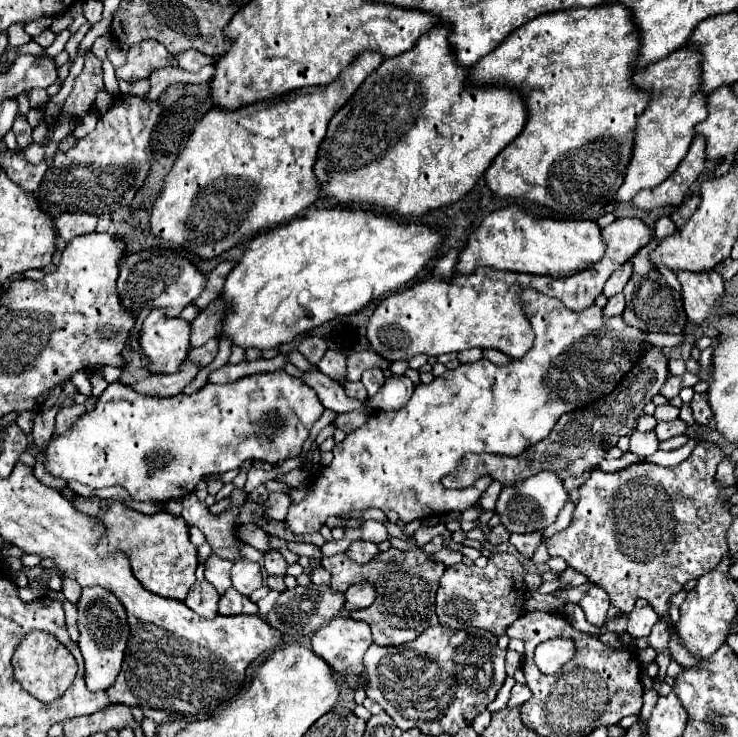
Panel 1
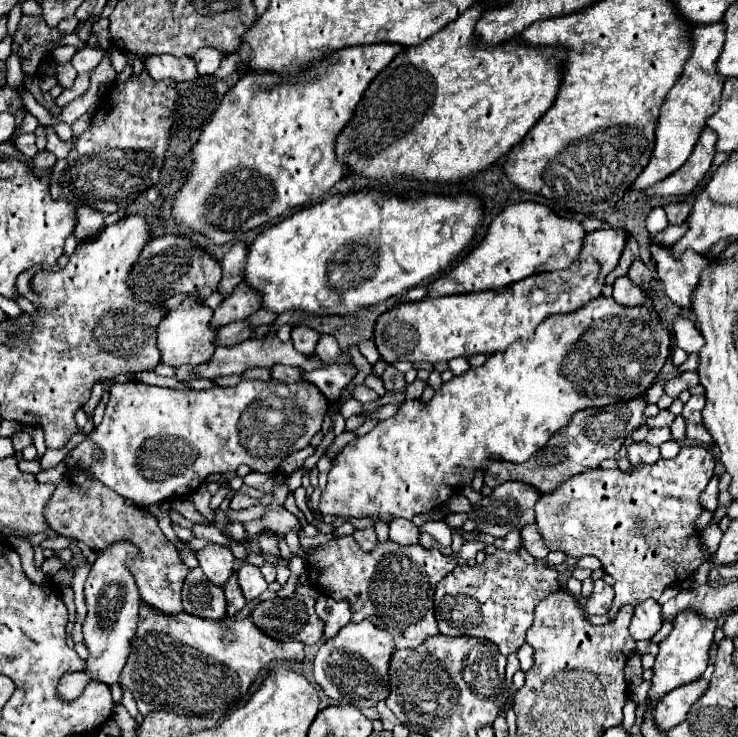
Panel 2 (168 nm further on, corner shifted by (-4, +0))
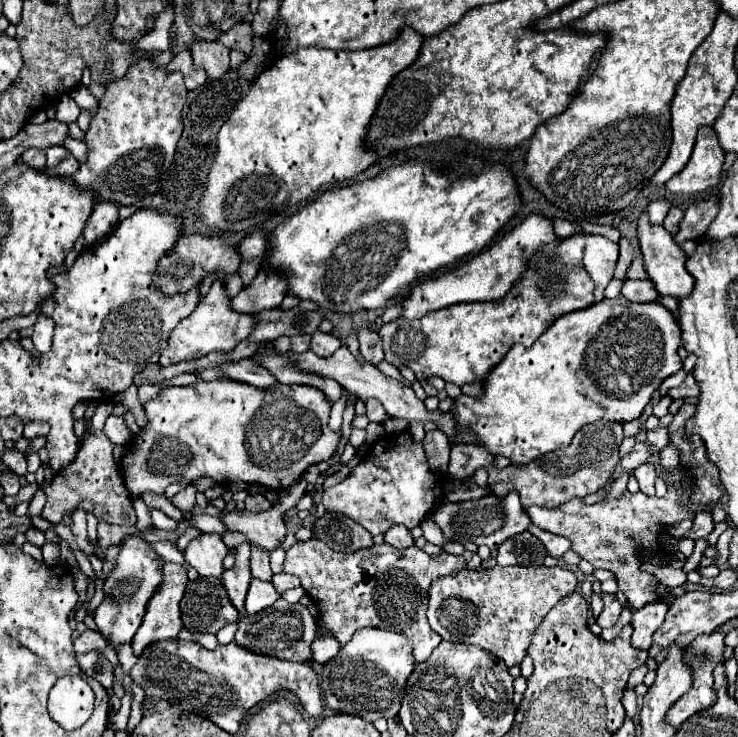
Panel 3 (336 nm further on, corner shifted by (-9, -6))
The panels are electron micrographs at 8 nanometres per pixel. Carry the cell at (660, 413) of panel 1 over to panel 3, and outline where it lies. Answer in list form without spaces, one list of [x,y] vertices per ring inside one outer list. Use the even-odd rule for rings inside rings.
[[[655,428],[655,430],[647,430],[647,444],[651,446],[651,450],[655,454],[659,454],[665,446],[667,446],[669,438],[667,438],[667,428]]]

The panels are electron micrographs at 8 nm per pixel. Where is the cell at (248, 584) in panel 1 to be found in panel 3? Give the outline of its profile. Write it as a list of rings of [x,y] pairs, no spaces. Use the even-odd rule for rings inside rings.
[[[253,578],[247,598],[245,598],[245,610],[247,610],[247,614],[257,614],[257,612],[269,608],[279,598],[281,598],[281,594],[273,588],[271,582],[263,582],[263,580]]]

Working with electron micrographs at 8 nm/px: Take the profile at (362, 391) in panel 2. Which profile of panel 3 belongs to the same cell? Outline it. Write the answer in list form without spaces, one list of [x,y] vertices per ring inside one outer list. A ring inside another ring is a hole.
[[[373,398],[367,402],[367,418],[371,422],[377,422],[377,424],[383,424],[385,420],[389,420],[387,412],[383,410],[383,404],[379,400],[373,400]]]

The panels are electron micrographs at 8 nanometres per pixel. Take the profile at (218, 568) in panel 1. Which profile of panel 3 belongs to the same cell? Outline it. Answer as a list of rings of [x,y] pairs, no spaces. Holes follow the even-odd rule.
[[[201,534],[191,540],[185,548],[185,562],[193,566],[203,578],[219,578],[223,574],[223,558],[227,556],[227,546],[221,540],[221,534]]]

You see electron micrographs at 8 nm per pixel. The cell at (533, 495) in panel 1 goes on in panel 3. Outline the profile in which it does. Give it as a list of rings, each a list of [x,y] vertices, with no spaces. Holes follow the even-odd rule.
[[[489,494],[485,498],[469,500],[469,502],[449,502],[441,498],[441,502],[439,504],[435,502],[435,506],[429,510],[429,518],[441,528],[447,540],[473,542],[477,546],[485,544],[491,550],[497,550],[505,538],[525,532],[527,526],[531,524],[531,520],[525,516],[525,510],[521,508],[521,502],[517,500],[517,494],[509,494],[505,498],[497,498]]]

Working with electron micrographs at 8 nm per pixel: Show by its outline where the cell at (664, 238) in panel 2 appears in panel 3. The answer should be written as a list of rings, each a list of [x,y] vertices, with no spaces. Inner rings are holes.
[[[711,196],[709,200],[699,202],[699,204],[691,204],[685,210],[685,216],[679,224],[679,232],[675,236],[677,244],[703,236],[715,216],[717,216],[717,196]]]

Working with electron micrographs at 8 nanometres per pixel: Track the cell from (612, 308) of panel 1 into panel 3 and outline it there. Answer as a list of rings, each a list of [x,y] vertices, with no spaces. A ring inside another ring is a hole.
[[[625,280],[621,294],[631,302],[653,302],[657,300],[657,292],[653,290],[653,282],[645,280]]]

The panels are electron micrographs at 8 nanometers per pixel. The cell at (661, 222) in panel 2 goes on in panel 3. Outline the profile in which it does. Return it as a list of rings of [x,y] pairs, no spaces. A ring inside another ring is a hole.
[[[653,200],[647,208],[647,214],[649,214],[649,220],[653,220],[653,224],[663,224],[663,218],[667,214],[667,210],[671,208],[671,204],[667,200]]]

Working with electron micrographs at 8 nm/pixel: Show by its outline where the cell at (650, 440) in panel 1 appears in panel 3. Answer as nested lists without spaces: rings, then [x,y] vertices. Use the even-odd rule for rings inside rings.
[[[643,464],[643,466],[639,466],[639,468],[633,472],[633,476],[637,478],[643,494],[647,494],[647,496],[653,496],[653,494],[655,494],[657,470],[655,470],[653,464]]]

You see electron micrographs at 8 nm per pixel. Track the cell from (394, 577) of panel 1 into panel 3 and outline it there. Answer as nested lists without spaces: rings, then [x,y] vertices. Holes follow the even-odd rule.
[[[311,538],[307,542],[295,542],[287,550],[283,572],[297,576],[303,590],[315,602],[321,620],[315,634],[317,638],[333,636],[339,646],[345,646],[357,630],[377,626],[409,636],[415,660],[425,662],[441,642],[441,636],[433,632],[425,616],[429,584],[437,580],[437,576],[457,574],[465,564],[463,556],[445,552],[431,556],[417,546],[393,548],[389,544],[379,544],[349,554],[335,552],[321,540]]]

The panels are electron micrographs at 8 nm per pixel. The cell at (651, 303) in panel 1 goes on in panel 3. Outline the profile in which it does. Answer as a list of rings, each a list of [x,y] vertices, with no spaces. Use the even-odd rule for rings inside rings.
[[[635,256],[635,260],[631,262],[631,266],[627,270],[627,276],[629,278],[647,278],[647,272],[643,268],[643,258],[641,256]]]

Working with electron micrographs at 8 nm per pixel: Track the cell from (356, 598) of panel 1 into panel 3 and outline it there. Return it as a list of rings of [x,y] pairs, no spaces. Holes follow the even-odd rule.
[[[317,638],[311,644],[311,660],[319,664],[325,664],[337,652],[339,652],[339,642],[335,638]]]

